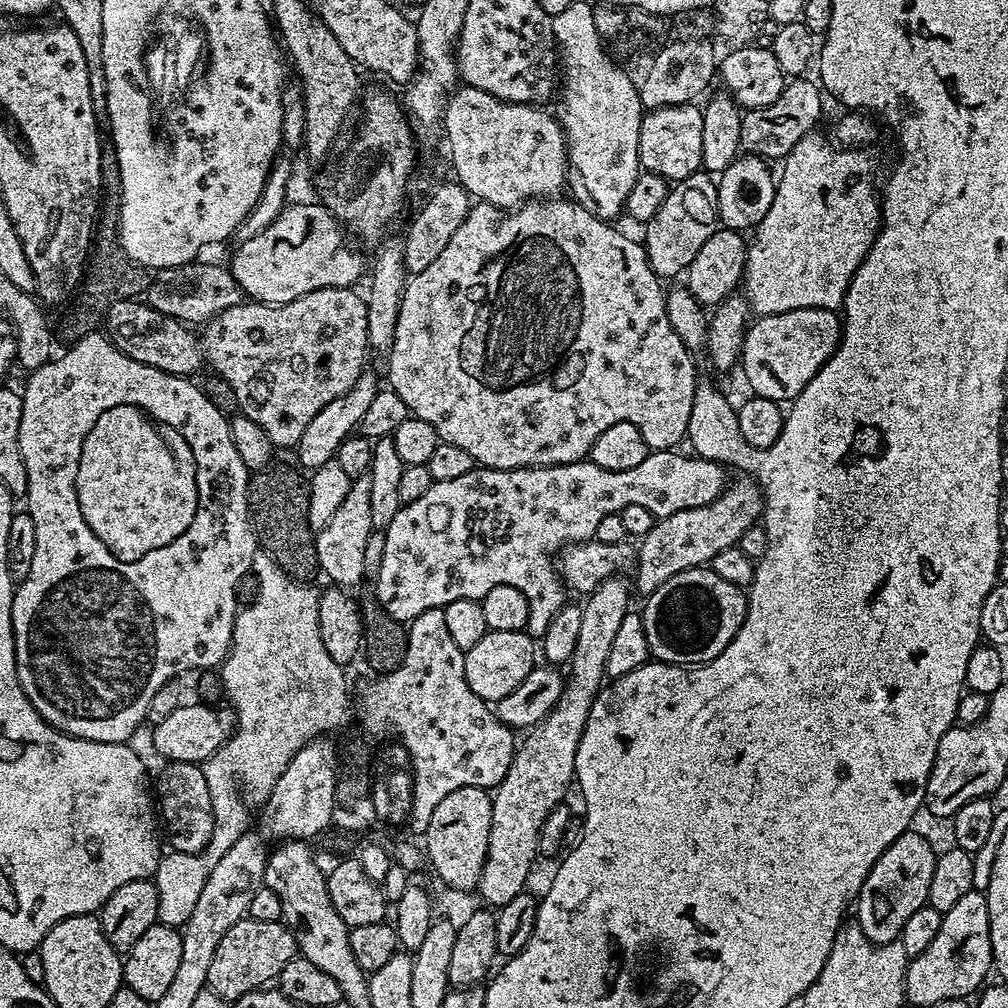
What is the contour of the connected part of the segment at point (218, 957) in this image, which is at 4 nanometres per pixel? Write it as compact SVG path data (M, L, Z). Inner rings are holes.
M251 918L239 920L234 926L230 926L230 930L226 930L222 942L218 942L218 948L214 950L214 958L210 961L207 987L214 994L221 996L225 1002L237 1000L239 996L244 996L248 992L255 992L271 985L268 983L271 980L273 983L279 977L282 966L286 966L286 962L293 960L297 954L296 939L287 924L280 920L274 922L258 922Z

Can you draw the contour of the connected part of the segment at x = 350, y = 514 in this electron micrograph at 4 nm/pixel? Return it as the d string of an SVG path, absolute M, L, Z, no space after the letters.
M363 476L352 481L346 498L342 498L342 506L338 506L334 515L319 525L314 536L319 571L325 572L333 585L352 590L359 580L365 579L362 561L366 554L366 538L370 538L373 530L370 518L370 478Z

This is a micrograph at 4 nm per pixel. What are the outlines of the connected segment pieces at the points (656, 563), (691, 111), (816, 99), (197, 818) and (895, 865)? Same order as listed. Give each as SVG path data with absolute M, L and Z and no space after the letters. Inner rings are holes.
M747 479L736 480L733 484L731 481L720 496L714 498L714 502L710 502L706 506L698 506L690 510L678 510L674 514L657 519L656 524L650 530L650 534L646 534L639 541L640 548L638 544L638 551L634 556L634 566L637 567L636 588L641 592L641 597L647 598L651 592L658 590L658 586L662 586L662 582L674 578L674 574L685 572L688 568L711 565L714 554L727 548L737 547L742 534L746 534L746 530L757 527L764 510L764 498L756 480Z
M695 103L645 111L638 130L640 167L669 182L684 180L702 168L702 111Z
M789 79L782 94L778 94L778 98L770 102L770 106L750 108L743 113L740 147L747 155L763 156L769 162L783 161L784 157L790 154L790 150L798 146L800 139L817 127L825 97L822 95L821 85L815 79L808 79Z
M168 762L160 772L160 781L155 781L154 796L158 801L158 816L168 827L166 840L175 851L195 856L208 845L212 833L212 803L201 765L186 762Z
M916 830L902 833L874 862L870 874L866 874L866 882L862 882L860 895L854 901L854 920L859 924L862 934L870 938L875 944L888 944L891 940L900 939L902 926L906 926L906 918L914 914L914 910L925 907L930 890L930 878L934 878L934 866L936 865L937 849L932 849L932 844L924 836L919 836Z

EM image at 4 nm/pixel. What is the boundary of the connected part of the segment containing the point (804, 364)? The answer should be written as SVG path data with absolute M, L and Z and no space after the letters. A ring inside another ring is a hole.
M804 307L757 317L745 332L740 359L749 391L779 404L795 400L833 356L842 336L841 317L830 308Z

